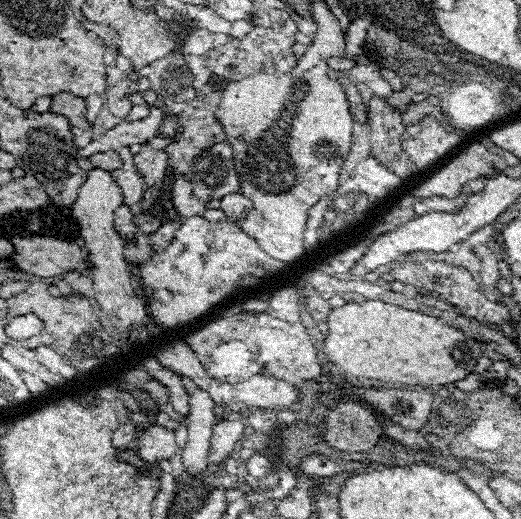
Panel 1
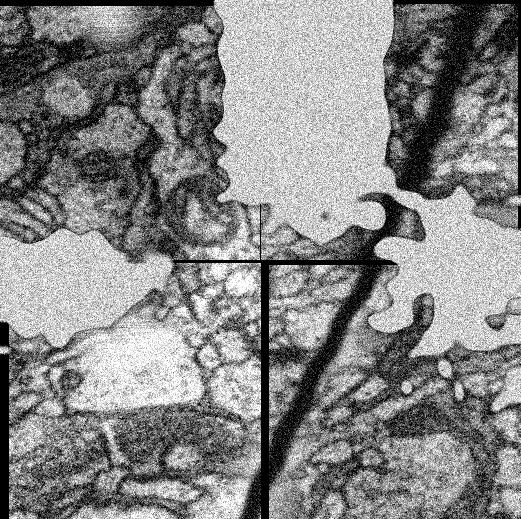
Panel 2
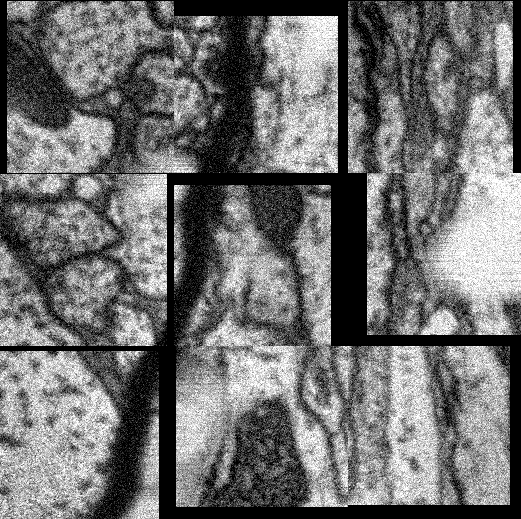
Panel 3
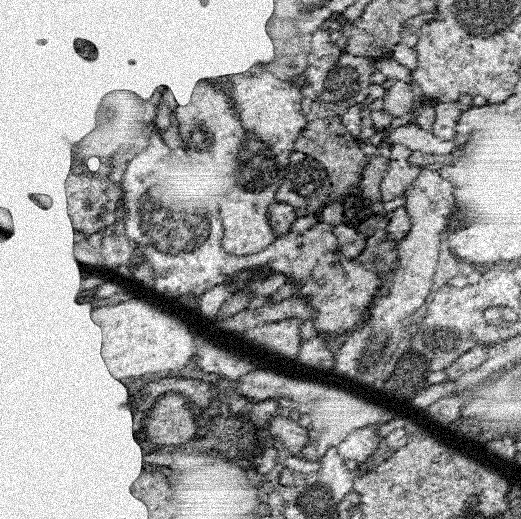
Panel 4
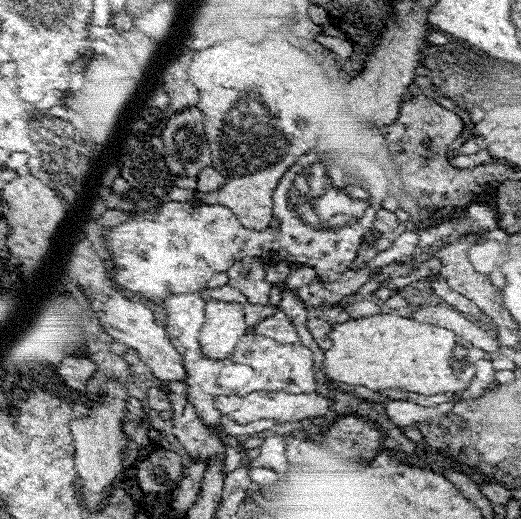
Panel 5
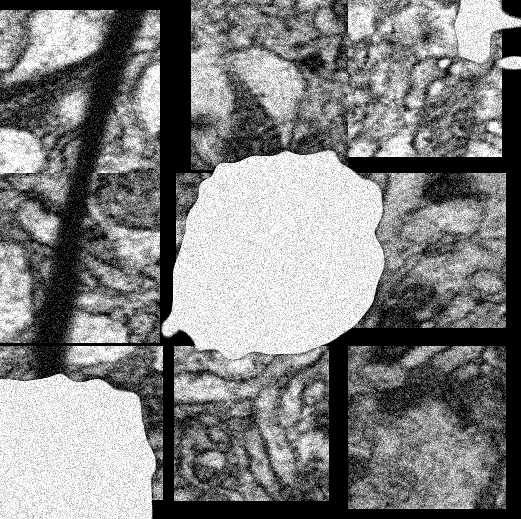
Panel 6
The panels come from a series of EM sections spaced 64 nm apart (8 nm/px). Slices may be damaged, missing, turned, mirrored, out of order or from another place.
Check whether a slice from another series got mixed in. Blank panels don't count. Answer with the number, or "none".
3

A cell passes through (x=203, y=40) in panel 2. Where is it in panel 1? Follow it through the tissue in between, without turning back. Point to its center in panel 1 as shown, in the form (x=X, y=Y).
(x=355, y=38)

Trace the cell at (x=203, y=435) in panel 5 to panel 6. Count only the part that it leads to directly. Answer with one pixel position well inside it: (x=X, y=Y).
(x=290, y=400)

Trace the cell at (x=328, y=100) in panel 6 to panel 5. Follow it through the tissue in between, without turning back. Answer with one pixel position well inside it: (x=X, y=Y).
(x=183, y=95)

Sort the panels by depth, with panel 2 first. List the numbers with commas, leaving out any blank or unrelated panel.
2, 4, 1, 6, 5

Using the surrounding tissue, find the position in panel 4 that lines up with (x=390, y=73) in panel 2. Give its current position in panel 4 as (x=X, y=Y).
(x=364, y=69)

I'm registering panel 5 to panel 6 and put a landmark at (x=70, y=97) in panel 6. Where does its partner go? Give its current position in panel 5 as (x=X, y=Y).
(x=464, y=72)

